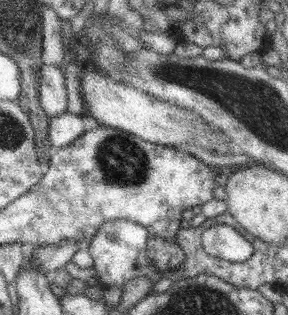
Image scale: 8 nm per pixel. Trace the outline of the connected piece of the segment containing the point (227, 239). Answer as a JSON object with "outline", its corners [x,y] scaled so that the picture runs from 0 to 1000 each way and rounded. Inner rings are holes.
{"outline":[[[771,711],[715,727],[698,743],[694,778],[708,803],[747,810],[757,829],[854,829],[878,800],[878,784],[830,733]]]}

